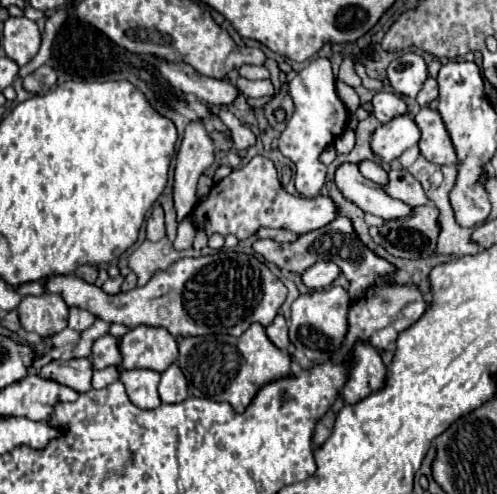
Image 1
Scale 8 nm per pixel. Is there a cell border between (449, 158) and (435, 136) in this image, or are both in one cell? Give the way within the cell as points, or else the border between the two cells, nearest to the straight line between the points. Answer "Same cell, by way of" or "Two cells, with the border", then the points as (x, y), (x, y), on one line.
Same cell, by way of (441, 150)

